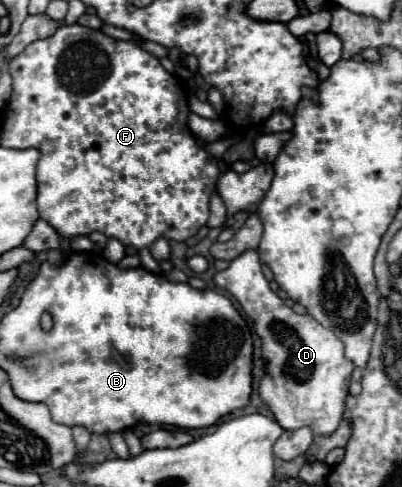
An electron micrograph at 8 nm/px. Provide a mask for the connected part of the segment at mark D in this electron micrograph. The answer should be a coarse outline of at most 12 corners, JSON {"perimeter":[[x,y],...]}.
{"perimeter":[[257,250],[213,276],[263,338],[259,396],[285,430],[337,430],[353,362],[295,314]]}

